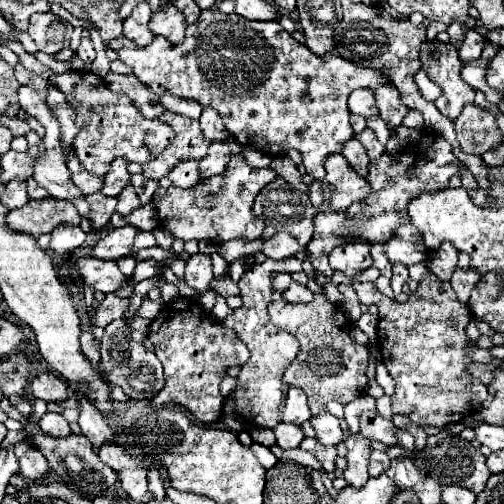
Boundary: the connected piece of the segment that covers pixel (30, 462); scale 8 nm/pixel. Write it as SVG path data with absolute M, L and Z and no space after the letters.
M29 440L17 442L13 452L15 452L15 456L21 456L19 464L21 464L23 476L29 476L33 482L39 482L49 472L49 464L47 464L45 456L41 456L41 452Z

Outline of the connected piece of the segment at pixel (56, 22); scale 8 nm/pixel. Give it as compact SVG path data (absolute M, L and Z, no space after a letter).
M33 14L29 20L29 36L45 54L55 54L67 44L67 20L47 14Z

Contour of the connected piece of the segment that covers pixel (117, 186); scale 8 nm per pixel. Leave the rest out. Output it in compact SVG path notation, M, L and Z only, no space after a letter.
M115 158L109 166L109 172L103 176L103 188L101 192L105 196L119 196L121 190L129 184L131 174L127 172L127 162L121 158Z

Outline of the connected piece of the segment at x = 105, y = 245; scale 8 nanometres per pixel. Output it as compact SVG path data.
M125 224L121 228L113 228L109 234L105 234L95 246L89 248L89 254L93 258L101 260L119 260L125 256L135 240L135 226Z

